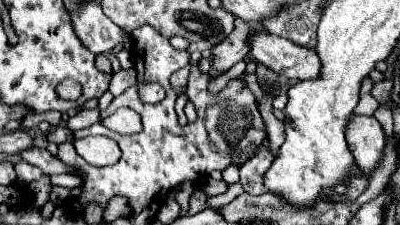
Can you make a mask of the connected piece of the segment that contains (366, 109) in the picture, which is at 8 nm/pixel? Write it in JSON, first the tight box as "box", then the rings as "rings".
{"box":[355,76,379,116],"rings":[[[365,76],[361,82],[361,90],[359,90],[359,104],[355,108],[357,114],[363,114],[363,116],[369,114],[371,116],[379,108],[379,102],[371,96],[371,88],[373,88],[373,82],[369,76]]]}

